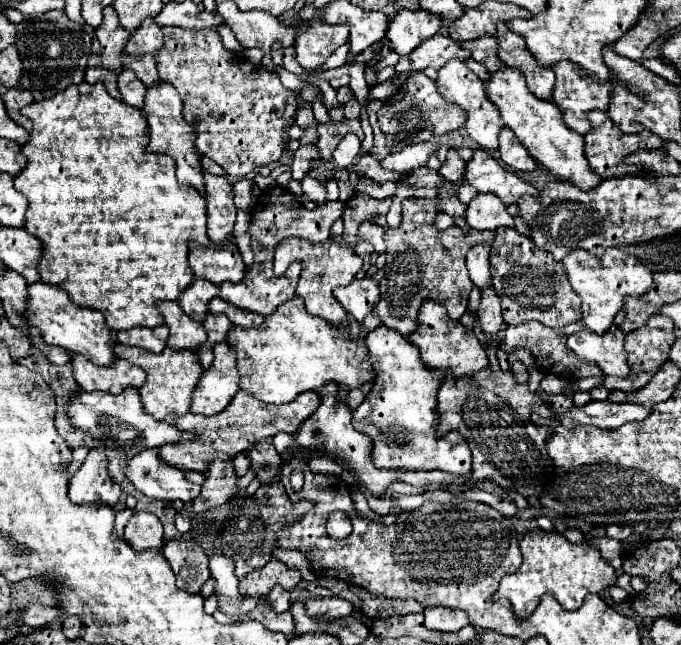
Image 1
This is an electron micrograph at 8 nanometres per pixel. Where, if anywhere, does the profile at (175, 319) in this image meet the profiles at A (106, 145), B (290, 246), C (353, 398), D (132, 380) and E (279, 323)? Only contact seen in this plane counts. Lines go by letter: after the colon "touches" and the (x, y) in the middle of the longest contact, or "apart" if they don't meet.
A: touches (158, 310)
B: apart
C: apart
D: apart
E: apart

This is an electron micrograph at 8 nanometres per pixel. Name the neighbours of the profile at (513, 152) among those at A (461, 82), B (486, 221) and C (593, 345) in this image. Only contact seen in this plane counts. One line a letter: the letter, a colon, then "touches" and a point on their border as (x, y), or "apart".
A: touches (497, 139)
B: apart
C: apart

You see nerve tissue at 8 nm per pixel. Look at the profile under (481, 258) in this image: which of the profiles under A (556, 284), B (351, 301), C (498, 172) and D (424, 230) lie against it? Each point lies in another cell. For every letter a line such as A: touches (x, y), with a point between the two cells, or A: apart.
A: touches (490, 265)
B: apart
C: apart
D: touches (466, 256)

